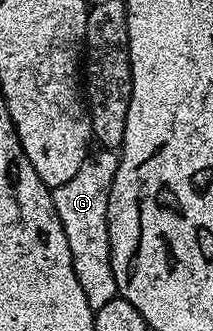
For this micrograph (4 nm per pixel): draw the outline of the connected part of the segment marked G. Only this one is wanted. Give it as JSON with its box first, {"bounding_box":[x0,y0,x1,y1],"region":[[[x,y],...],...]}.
{"bounding_box":[51,150,119,309],"region":[[[95,150],[81,162],[81,170],[51,193],[51,201],[61,218],[65,238],[69,242],[69,254],[73,258],[73,270],[81,290],[85,290],[85,302],[91,309],[105,306],[105,302],[116,299],[119,287],[113,278],[111,265],[111,243],[109,242],[109,194],[113,190],[113,178],[117,174],[119,152],[115,150]]]}

